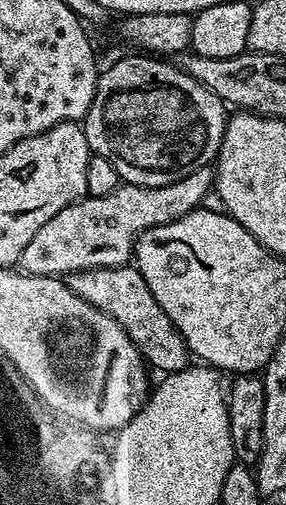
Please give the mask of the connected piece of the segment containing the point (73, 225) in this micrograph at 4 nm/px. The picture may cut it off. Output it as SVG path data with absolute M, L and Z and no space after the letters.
M211 165L198 168L190 172L190 176L182 176L182 180L171 182L165 186L130 186L121 184L114 192L106 196L85 196L72 202L58 216L50 216L26 248L22 248L18 266L25 274L37 274L47 278L60 278L70 274L77 274L83 270L94 268L114 268L126 266L133 261L136 249L136 239L142 232L154 228L158 224L170 224L182 216L186 216L191 210L197 209L203 203L204 198L214 186L214 170Z

